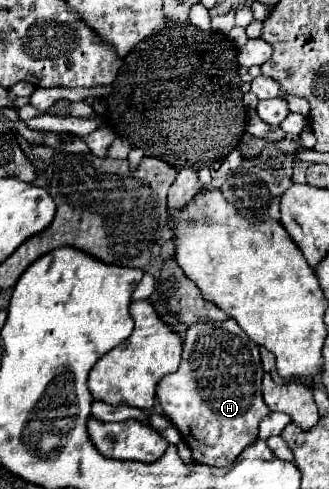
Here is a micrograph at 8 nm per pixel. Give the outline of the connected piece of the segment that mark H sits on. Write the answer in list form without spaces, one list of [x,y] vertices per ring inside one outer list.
[[[234,319],[220,321],[220,325],[212,321],[200,321],[186,331],[180,367],[176,373],[164,375],[160,379],[160,385],[156,387],[156,399],[164,415],[180,429],[180,435],[190,447],[196,463],[204,463],[210,467],[226,467],[244,451],[246,445],[256,441],[258,423],[270,413],[268,405],[262,399],[262,375],[264,369],[260,365],[258,345],[248,339],[248,335]]]

